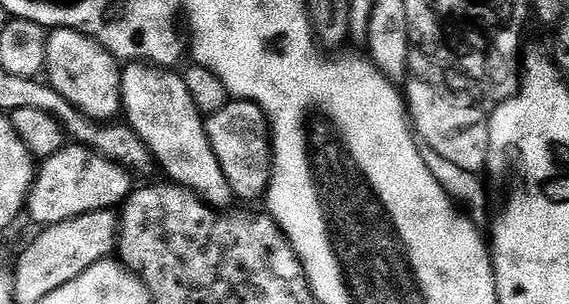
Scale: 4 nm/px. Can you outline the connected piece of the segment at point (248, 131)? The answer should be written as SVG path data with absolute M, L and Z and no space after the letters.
M229 100L222 111L207 118L206 128L210 147L222 167L222 175L232 188L233 198L256 201L268 192L268 178L272 172L270 156L270 130L268 118L253 101Z

